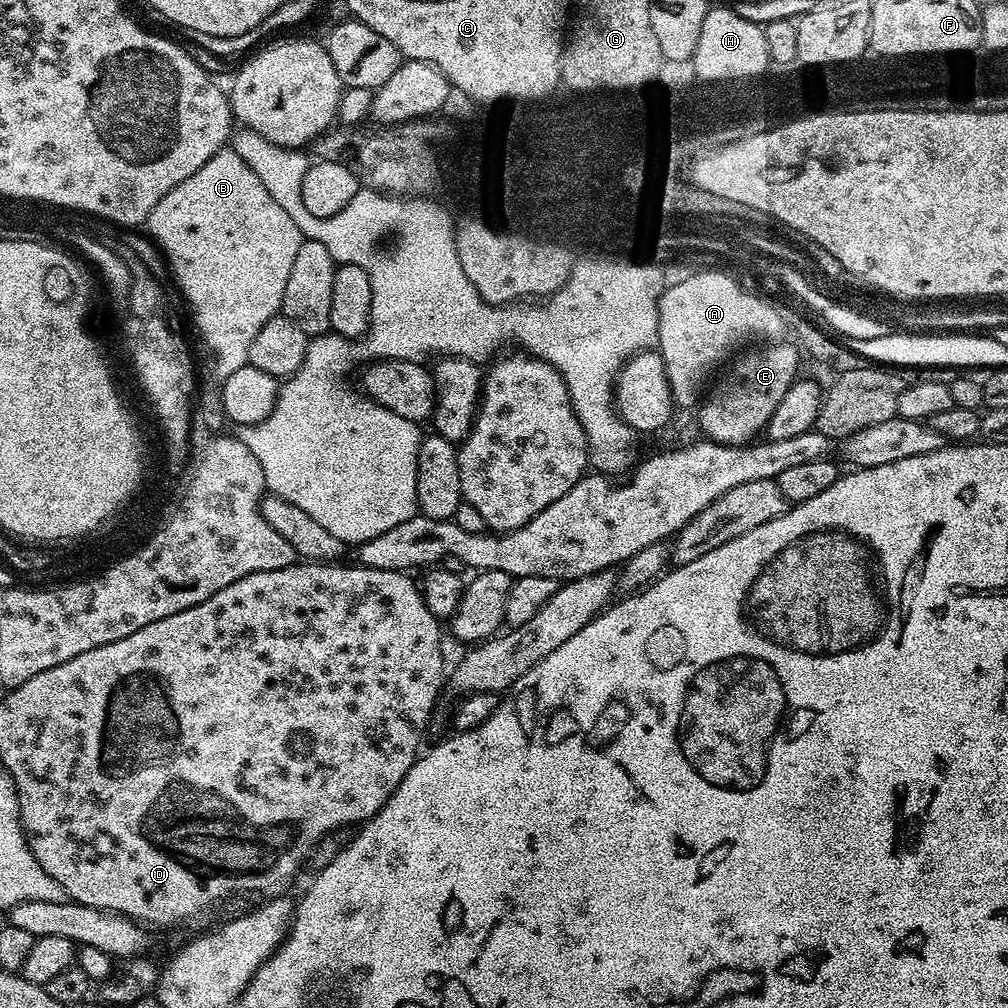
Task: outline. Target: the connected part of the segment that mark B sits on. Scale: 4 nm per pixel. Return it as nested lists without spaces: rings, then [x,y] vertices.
[[[231,146],[221,148],[218,154],[214,154],[214,158],[210,158],[210,162],[206,162],[206,166],[194,170],[194,174],[190,174],[190,178],[186,178],[186,182],[178,182],[178,186],[174,186],[174,190],[170,190],[170,194],[166,194],[166,198],[162,198],[162,202],[158,202],[158,206],[154,206],[154,210],[150,210],[146,221],[146,232],[159,245],[170,269],[171,279],[173,281],[176,279],[176,284],[180,287],[180,292],[184,295],[189,310],[192,311],[192,320],[196,323],[201,338],[208,343],[213,358],[216,359],[217,377],[221,381],[230,378],[230,374],[242,370],[242,366],[249,363],[250,342],[254,342],[258,330],[262,330],[262,326],[266,326],[266,322],[270,322],[270,318],[274,318],[280,312],[282,294],[286,290],[286,278],[290,278],[290,270],[294,267],[294,258],[298,255],[298,246],[302,246],[304,235],[300,233],[298,226],[294,226],[294,218],[290,218],[290,214],[286,214],[286,210],[282,210],[282,206],[278,206],[278,202],[274,202],[274,198],[270,198],[270,194],[263,188],[262,182],[258,182],[254,170],[250,170],[250,166],[246,166],[246,162],[242,162],[242,158],[238,158],[238,154],[234,154]]]

